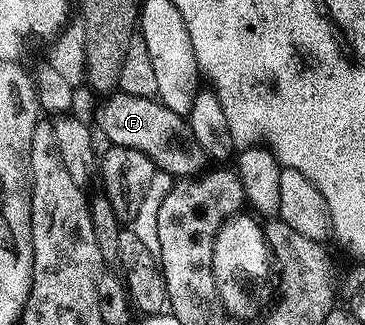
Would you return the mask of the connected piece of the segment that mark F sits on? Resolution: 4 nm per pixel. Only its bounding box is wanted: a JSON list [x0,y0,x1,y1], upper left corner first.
[95,90,205,178]

